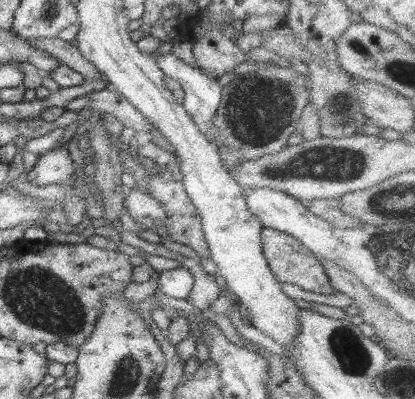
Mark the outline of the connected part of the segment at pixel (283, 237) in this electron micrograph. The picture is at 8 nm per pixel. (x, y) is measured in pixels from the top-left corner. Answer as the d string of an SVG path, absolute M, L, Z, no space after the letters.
M262 228L260 231L260 240L263 257L276 281L289 283L290 285L299 287L302 291L311 291L312 293L322 293L324 295L335 293L334 288L332 288L328 281L328 276L325 274L326 270L299 241L286 233L276 231L272 228Z

